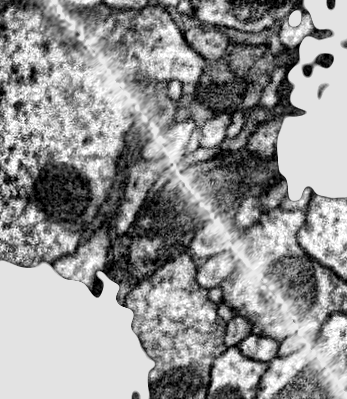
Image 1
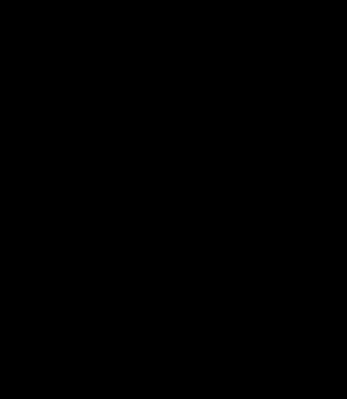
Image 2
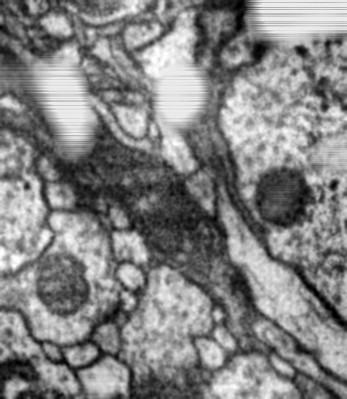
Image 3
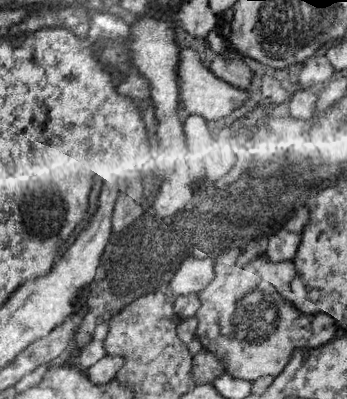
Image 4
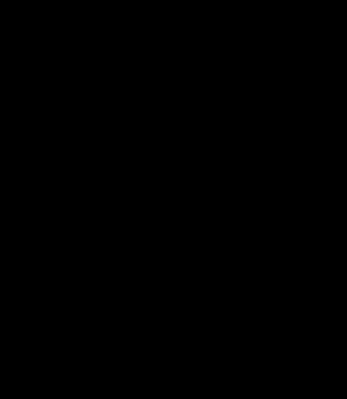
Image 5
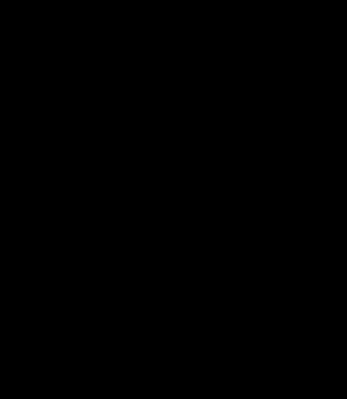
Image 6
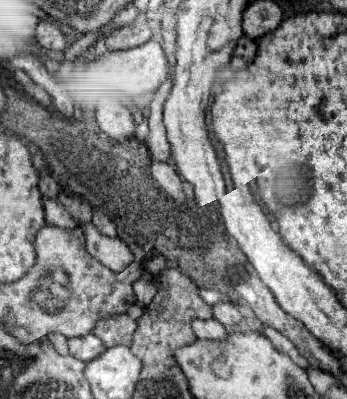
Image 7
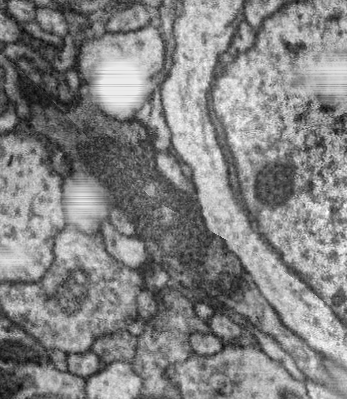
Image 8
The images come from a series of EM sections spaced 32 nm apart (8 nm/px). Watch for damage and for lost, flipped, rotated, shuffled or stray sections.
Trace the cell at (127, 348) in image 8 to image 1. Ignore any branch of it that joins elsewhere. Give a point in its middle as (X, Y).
(237, 329)

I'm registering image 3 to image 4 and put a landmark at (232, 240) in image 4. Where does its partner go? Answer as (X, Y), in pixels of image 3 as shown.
(113, 196)

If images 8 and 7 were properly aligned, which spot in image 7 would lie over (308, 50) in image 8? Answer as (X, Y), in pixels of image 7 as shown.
(308, 66)

